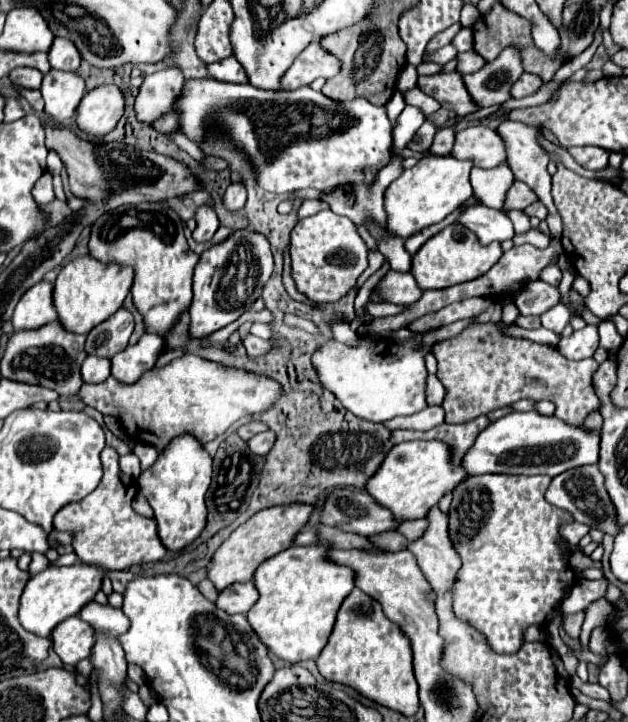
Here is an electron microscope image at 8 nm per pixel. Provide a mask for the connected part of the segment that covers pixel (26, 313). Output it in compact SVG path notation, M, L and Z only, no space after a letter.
M40 281L30 287L18 301L12 315L12 327L14 331L26 331L34 327L44 327L54 319L56 313L52 307L52 283Z

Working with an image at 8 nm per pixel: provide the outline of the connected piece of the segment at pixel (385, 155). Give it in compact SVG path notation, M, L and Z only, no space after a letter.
M188 79L182 87L182 93L178 97L178 103L174 103L174 111L178 113L178 129L190 139L194 141L196 145L200 145L210 131L218 133L218 135L224 135L240 153L244 153L244 157L248 159L250 167L252 167L252 173L254 173L254 179L256 183L270 191L270 193L276 193L276 195L282 195L282 193L294 193L298 189L306 189L306 187L314 187L318 191L332 191L332 189L338 189L338 187L348 187L348 185L372 185L378 171L388 165L390 157L392 157L392 123L388 119L388 113L384 107L376 107L372 105L368 99L348 99L348 101L334 101L330 99L328 95L322 95L322 91L314 91L310 85L304 85L300 89L294 89L294 91L262 91L258 87L252 87L252 85L234 85L234 83L222 83L222 81L216 81L216 79Z

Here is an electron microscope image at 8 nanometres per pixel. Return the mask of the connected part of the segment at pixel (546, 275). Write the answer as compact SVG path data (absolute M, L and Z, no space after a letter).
M554 261L542 270L540 273L541 280L544 280L552 285L559 285L562 279L562 273L556 264L557 263Z

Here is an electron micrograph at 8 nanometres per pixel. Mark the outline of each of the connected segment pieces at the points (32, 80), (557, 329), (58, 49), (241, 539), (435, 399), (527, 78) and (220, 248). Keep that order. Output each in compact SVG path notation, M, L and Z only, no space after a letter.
M14 69L10 73L10 81L24 89L38 89L42 85L42 73L38 69Z
M558 303L552 309L548 309L546 313L542 313L544 327L554 331L554 333L558 333L558 335L562 333L562 329L568 325L570 319L572 319L572 311L564 303Z
M56 37L50 51L48 51L48 61L52 65L52 69L60 69L60 71L76 71L82 57L78 53L78 49L74 47L74 43L70 39L62 39Z
M278 505L270 509L262 509L256 515L252 515L246 523L242 523L212 555L208 579L214 583L218 591L234 585L234 583L248 583L252 579L254 569L266 561L268 557L284 551L290 547L294 535L300 531L300 527L308 521L312 513L312 505Z
M430 375L430 377L428 377L428 397L426 397L428 403L430 403L430 405L442 405L444 395L446 395L444 385L438 381L436 375Z
M524 73L512 87L512 97L520 99L520 97L526 97L526 95L532 95L536 93L540 87L544 85L544 81L538 77L538 75L532 75L532 73Z
M236 229L222 243L212 245L200 255L194 271L194 299L190 313L190 335L206 337L236 321L260 295L274 271L270 243L250 229Z

